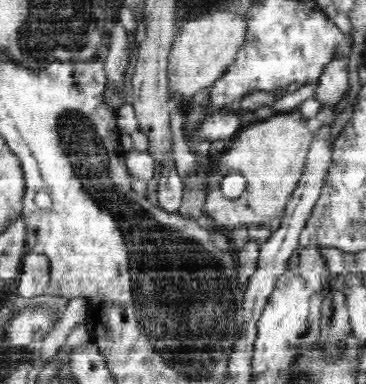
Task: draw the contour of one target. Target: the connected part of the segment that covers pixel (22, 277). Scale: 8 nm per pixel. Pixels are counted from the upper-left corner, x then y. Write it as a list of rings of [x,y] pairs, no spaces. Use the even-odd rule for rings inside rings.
[[[34,251],[26,253],[19,270],[17,293],[26,299],[45,295],[50,279],[49,259]]]

